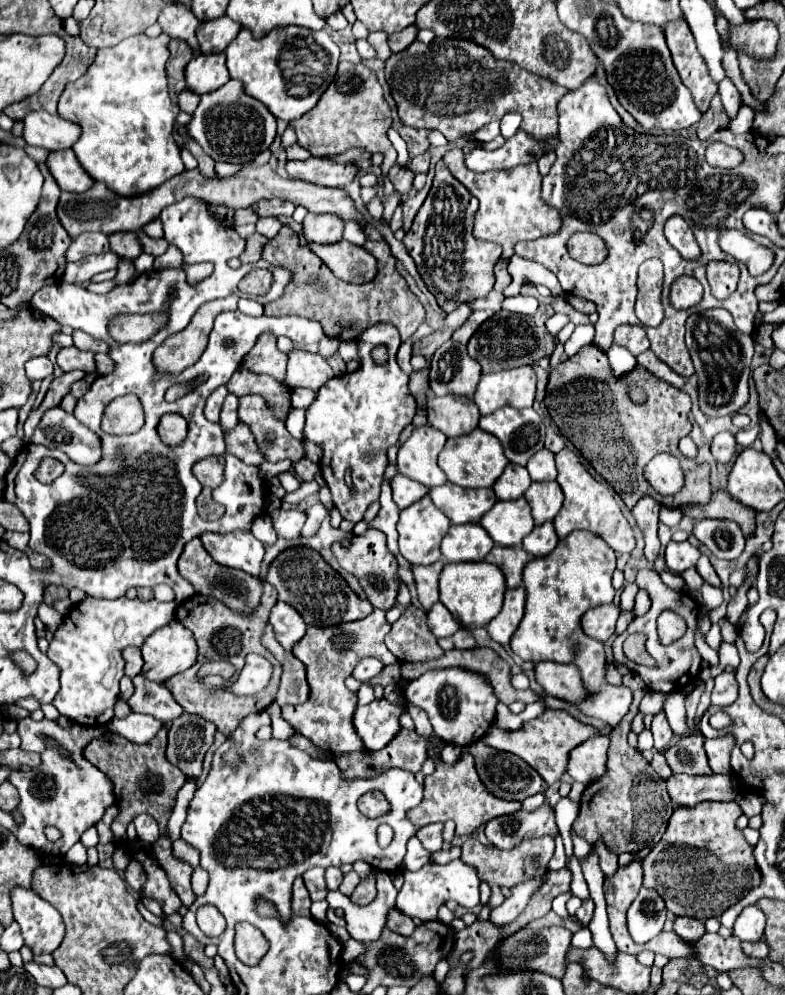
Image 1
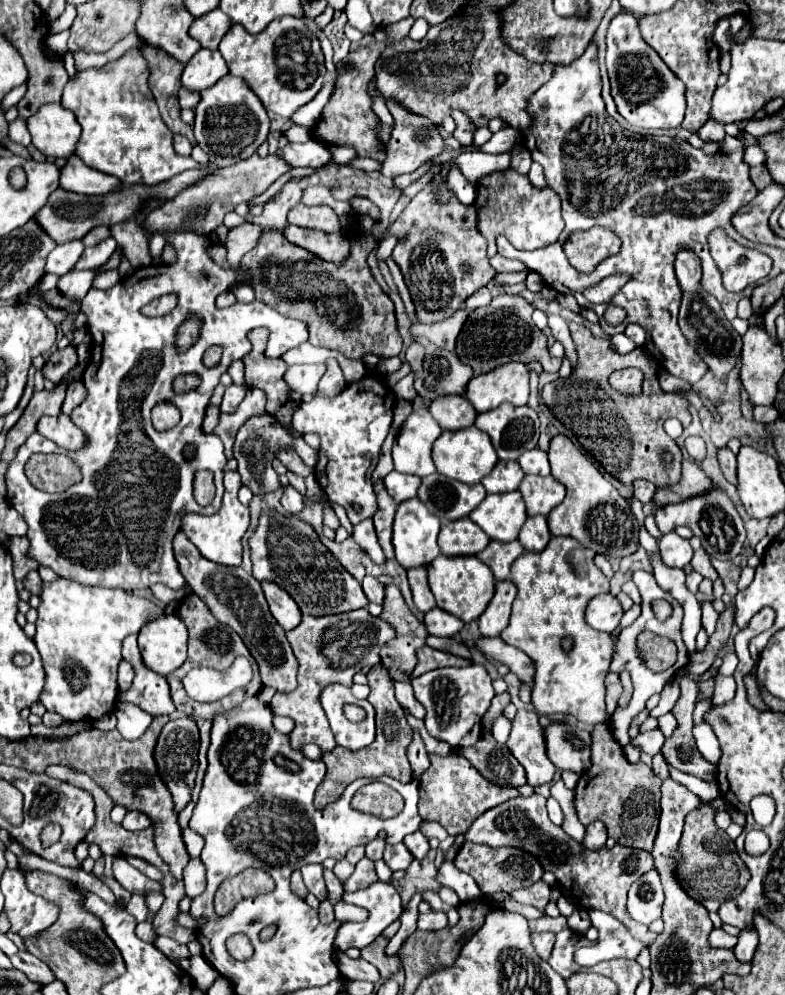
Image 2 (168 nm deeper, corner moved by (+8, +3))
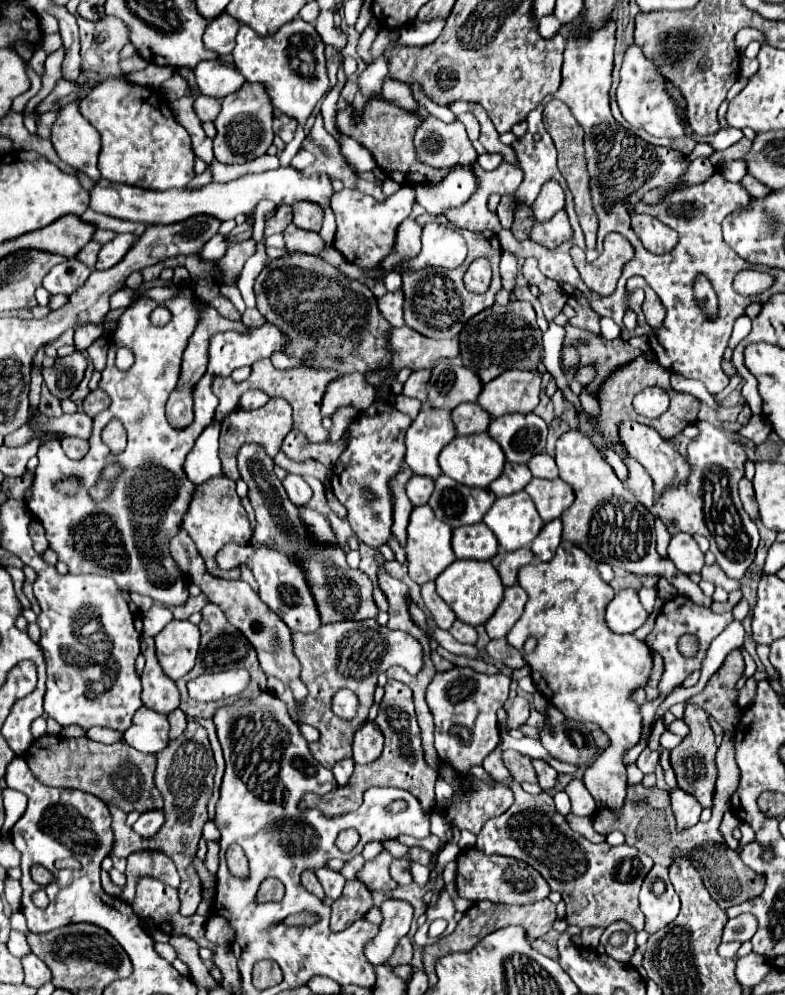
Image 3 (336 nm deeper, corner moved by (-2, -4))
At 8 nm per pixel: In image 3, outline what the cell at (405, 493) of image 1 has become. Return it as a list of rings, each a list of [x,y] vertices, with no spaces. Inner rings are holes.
[[[412,475],[410,481],[406,483],[406,495],[410,499],[412,505],[424,505],[428,503],[430,495],[434,489],[434,481],[430,477],[420,477],[420,475]]]

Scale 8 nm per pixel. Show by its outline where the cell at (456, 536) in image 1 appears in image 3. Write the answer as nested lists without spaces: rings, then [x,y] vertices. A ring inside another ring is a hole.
[[[464,525],[452,533],[452,549],[456,559],[492,559],[498,551],[498,541],[494,533],[484,525]]]

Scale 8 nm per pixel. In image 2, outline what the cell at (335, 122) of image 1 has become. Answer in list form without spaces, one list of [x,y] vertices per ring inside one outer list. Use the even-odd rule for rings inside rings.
[[[372,42],[360,50],[350,52],[338,66],[336,66],[336,88],[334,94],[330,96],[330,102],[326,104],[316,128],[314,128],[314,136],[322,138],[324,142],[330,144],[350,144],[358,150],[360,156],[368,156],[368,158],[376,158],[380,162],[384,162],[384,150],[380,150],[380,146],[376,146],[376,138],[372,138],[372,126],[376,126],[378,116],[372,110],[372,100],[366,92],[368,82],[374,78],[374,64],[380,58],[384,50],[382,42]]]

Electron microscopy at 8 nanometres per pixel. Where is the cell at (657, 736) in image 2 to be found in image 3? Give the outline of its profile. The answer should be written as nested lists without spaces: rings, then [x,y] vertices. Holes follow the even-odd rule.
[[[646,747],[646,749],[640,753],[636,765],[640,767],[642,773],[652,773],[654,767],[658,765],[658,761],[660,761],[660,751],[652,751],[652,749]]]

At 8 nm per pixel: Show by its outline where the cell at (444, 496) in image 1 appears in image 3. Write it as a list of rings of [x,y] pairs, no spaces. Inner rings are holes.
[[[440,475],[428,505],[434,509],[438,519],[456,529],[462,525],[480,523],[494,501],[496,497],[488,489],[472,489]]]

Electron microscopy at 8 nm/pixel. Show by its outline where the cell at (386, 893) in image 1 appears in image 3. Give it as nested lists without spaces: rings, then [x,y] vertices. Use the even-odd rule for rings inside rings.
[[[386,899],[380,905],[384,921],[372,941],[366,943],[366,959],[374,965],[382,965],[394,951],[400,937],[404,937],[414,919],[414,907],[402,899]]]

